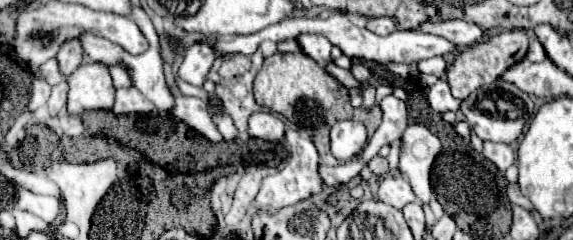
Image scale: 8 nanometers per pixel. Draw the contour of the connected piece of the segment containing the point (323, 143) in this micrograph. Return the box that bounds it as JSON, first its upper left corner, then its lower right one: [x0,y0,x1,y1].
[253,54,353,166]

